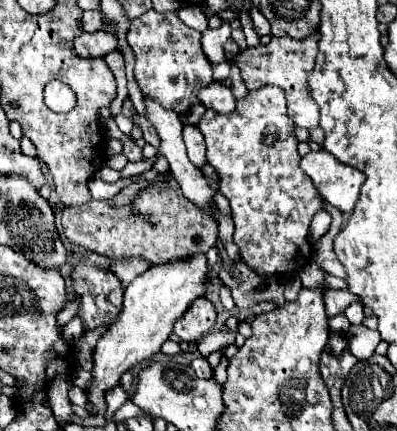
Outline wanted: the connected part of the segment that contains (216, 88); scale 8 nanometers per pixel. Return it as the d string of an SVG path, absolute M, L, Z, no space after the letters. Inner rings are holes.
M221 81L209 83L205 89L201 89L199 97L207 109L213 109L221 115L229 115L235 109L235 97L231 93L231 87L223 85Z

